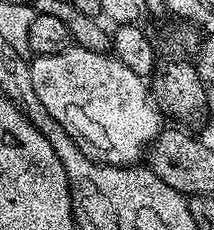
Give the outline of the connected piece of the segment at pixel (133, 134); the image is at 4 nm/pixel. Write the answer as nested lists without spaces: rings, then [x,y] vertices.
[[[77,46],[67,48],[62,54],[46,54],[45,56],[35,57],[31,61],[32,69],[30,70],[30,78],[34,78],[34,94],[38,94],[38,102],[42,102],[42,106],[46,106],[46,114],[50,114],[50,118],[54,124],[57,124],[62,130],[66,130],[66,134],[70,134],[73,140],[84,149],[84,155],[98,164],[109,164],[115,168],[126,168],[136,166],[145,159],[146,149],[162,131],[162,113],[156,106],[156,101],[152,98],[149,85],[146,83],[145,77],[134,74],[134,70],[130,70],[130,66],[123,64],[121,60],[117,60],[115,55],[107,52],[95,53],[93,50],[82,49]]]

